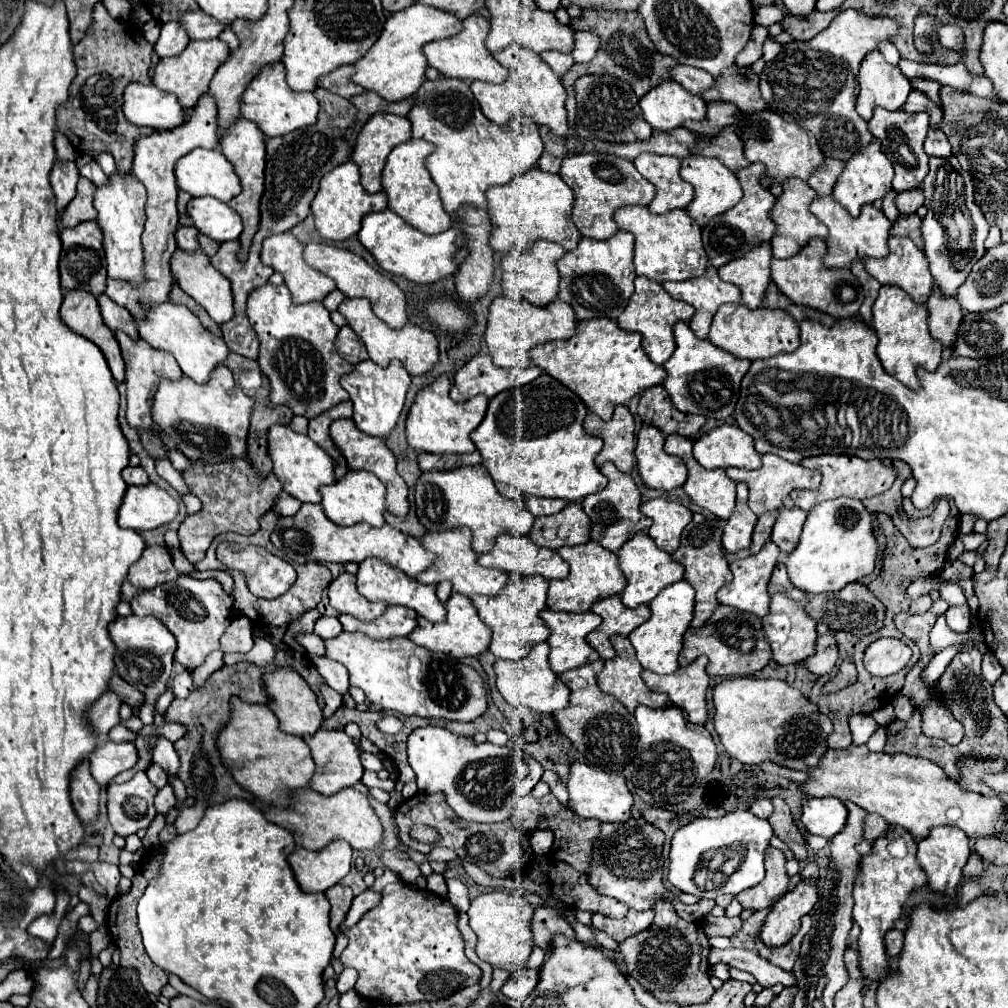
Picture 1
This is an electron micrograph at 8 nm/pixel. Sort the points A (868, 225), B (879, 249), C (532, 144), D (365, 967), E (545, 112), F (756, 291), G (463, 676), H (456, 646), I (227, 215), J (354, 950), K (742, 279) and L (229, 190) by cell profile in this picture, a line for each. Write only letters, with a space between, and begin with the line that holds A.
A B
C
D J
E
F K
G
H
I
L

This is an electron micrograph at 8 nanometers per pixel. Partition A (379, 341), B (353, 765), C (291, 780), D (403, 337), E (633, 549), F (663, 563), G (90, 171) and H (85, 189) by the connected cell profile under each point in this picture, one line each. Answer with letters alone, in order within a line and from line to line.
A D
B
C
E F
G
H

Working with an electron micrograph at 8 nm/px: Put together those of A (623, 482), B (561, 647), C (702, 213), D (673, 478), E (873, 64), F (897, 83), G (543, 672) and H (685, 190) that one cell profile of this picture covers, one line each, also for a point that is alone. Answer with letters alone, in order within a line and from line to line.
A
B
C
D
E F
G
H

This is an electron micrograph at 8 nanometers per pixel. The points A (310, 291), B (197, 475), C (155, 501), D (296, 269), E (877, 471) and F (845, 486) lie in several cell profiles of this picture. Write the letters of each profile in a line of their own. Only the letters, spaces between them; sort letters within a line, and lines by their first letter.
A D
B
C
E F

